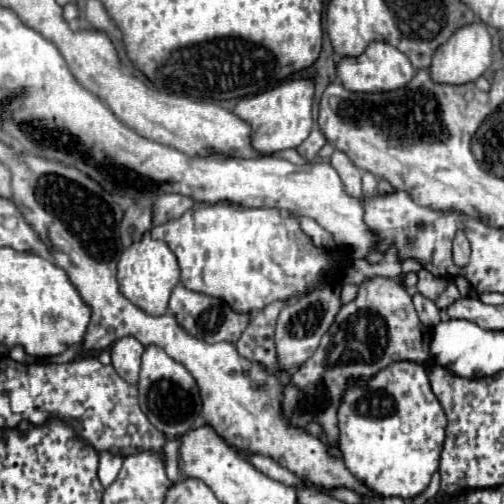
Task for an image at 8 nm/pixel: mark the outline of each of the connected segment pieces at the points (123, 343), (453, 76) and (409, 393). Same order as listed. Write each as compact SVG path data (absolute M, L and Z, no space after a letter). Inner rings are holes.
M125 336L121 340L117 340L111 348L111 358L113 358L113 368L115 372L127 380L129 384L137 384L139 382L139 372L141 372L141 354L143 354L143 346L139 344L139 340L135 340L133 336Z
M483 22L467 24L467 28L459 28L443 48L437 48L429 74L431 80L437 84L451 84L451 86L461 86L475 82L485 70L491 66L491 36L487 32L487 26Z
M403 360L379 372L379 376L375 376L375 380L369 380L363 388L355 388L355 384L351 384L351 388L345 392L343 404L339 408L339 450L349 472L371 492L377 492L383 498L397 496L403 500L413 500L427 490L433 474L439 470L445 424L447 420L431 392L425 366Z

